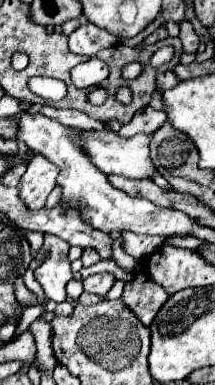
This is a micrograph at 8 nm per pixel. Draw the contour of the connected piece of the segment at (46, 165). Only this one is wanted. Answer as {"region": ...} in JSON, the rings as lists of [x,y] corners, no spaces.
{"region":[[[34,154],[34,158],[28,162],[28,168],[22,174],[18,184],[22,202],[30,210],[42,208],[48,194],[56,186],[56,178],[58,178],[58,168],[52,166],[52,162],[46,162],[42,154]]]}

